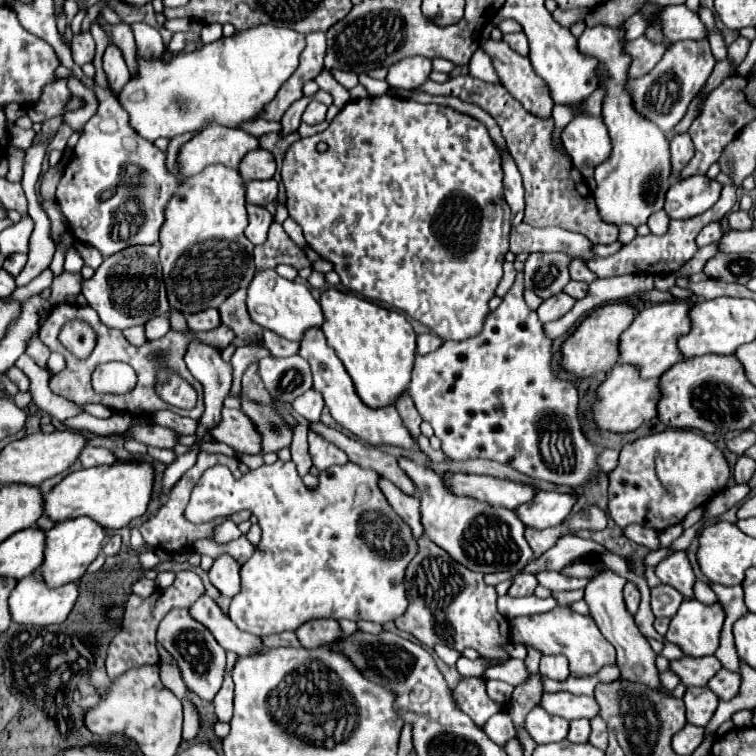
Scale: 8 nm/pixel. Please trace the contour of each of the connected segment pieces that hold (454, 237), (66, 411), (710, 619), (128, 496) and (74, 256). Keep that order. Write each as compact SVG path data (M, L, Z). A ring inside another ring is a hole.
M375 96L363 100L351 100L329 124L327 130L297 140L283 158L281 178L285 190L289 194L287 208L289 216L303 228L307 244L327 262L333 264L333 270L339 274L341 284L355 294L365 296L371 302L387 304L409 318L421 322L423 326L431 328L443 340L467 340L477 336L483 330L483 322L489 314L489 300L495 296L495 288L503 276L503 256L509 250L509 230L511 230L511 210L503 200L503 170L499 164L499 154L493 146L493 140L487 128L453 108L439 106L439 104L419 104L413 100L403 100L395 96ZM325 142L327 150L321 152L319 144Z
M23 354L23 356L15 362L15 366L21 368L21 370L27 374L27 378L29 378L29 382L31 382L29 392L31 392L31 396L33 396L33 402L35 402L43 412L51 414L51 416L53 416L55 420L59 420L59 422L65 422L67 418L77 416L77 414L83 412L81 406L75 406L75 404L69 402L67 398L61 398L61 396L57 396L57 394L51 392L51 388L49 388L49 378L51 378L51 376L45 374L45 370L39 368L27 354Z
M685 600L671 618L663 640L679 646L685 656L703 658L719 648L721 626L723 610L719 604L705 606L699 600Z
M115 462L111 466L83 468L65 476L49 494L45 494L45 512L53 522L89 516L107 530L117 530L145 514L153 484L155 470L149 462Z
M69 244L65 248L65 270L69 270L69 272L81 272L83 266L85 266L85 262L79 256L79 250L75 248L75 244Z

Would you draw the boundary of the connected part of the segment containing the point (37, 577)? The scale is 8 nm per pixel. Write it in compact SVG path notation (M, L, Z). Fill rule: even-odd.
M35 570L31 576L25 576L23 580L17 582L15 590L9 596L9 608L11 616L17 624L29 624L29 626L51 626L51 624L61 624L67 620L69 612L73 610L75 602L79 596L79 586L77 582L59 586L59 588L49 588L43 580L43 576Z

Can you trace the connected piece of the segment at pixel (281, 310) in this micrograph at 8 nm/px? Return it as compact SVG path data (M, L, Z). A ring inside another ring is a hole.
M259 270L247 288L247 312L255 324L267 328L287 340L301 340L303 330L323 324L319 302L311 296L305 284L295 284L281 278L275 270Z

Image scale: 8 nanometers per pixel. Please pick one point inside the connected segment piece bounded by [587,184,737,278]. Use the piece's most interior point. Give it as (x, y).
(651, 254)

